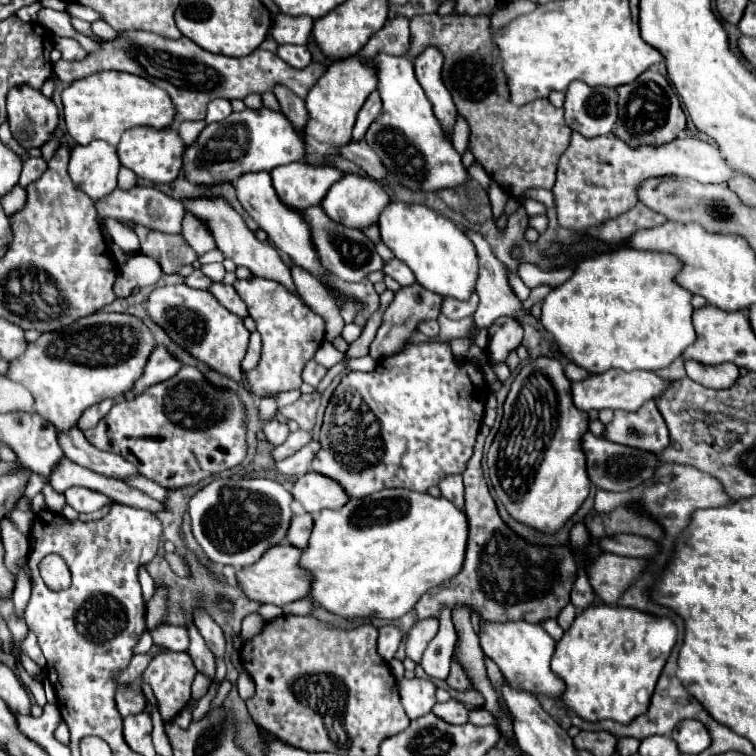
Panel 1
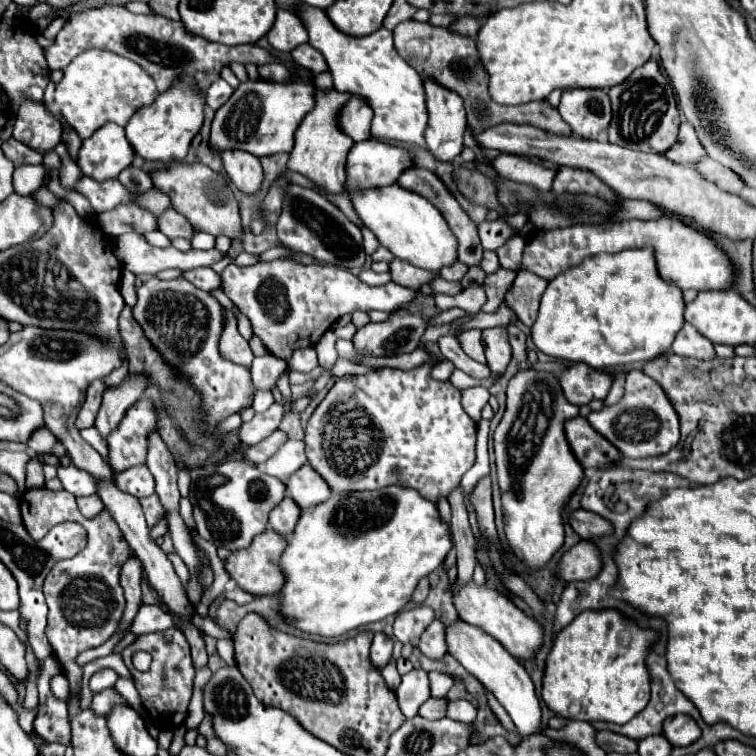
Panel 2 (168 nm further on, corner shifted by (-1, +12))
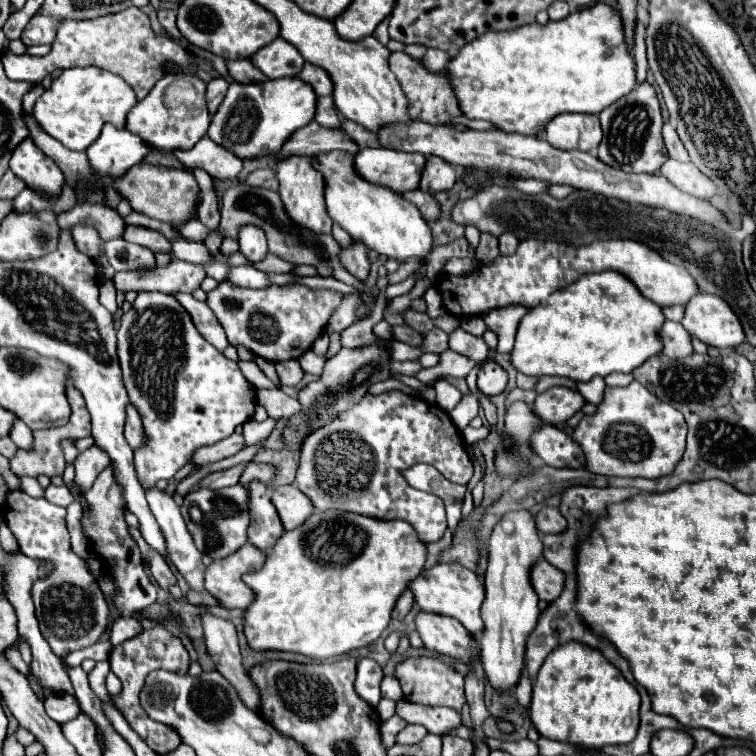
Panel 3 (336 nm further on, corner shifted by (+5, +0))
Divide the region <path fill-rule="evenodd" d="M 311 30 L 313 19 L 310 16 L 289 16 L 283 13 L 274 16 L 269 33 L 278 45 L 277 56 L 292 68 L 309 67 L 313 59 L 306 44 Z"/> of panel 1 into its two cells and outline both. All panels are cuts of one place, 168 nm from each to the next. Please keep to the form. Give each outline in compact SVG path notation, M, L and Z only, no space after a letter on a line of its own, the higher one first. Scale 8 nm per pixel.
M280 13L273 17L273 26L269 33L277 45L306 45L311 30L313 19L310 16L289 16Z
M278 45L277 56L292 68L306 68L313 62L309 48L306 45Z

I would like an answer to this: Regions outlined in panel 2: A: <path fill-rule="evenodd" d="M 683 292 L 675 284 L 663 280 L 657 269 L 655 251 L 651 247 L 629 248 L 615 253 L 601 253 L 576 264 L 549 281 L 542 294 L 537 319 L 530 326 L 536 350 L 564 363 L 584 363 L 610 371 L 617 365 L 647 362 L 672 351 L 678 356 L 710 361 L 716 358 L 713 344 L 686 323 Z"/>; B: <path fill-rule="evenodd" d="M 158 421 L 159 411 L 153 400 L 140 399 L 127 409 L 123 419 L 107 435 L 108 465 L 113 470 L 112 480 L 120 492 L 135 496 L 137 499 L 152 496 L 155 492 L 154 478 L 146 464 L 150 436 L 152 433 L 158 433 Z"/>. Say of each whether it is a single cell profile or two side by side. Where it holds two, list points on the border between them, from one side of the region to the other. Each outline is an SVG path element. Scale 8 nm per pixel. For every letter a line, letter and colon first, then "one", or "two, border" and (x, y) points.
A: two, border (685, 322), (676, 333), (670, 350)
B: two, border (145, 465), (142, 464), (113, 473)

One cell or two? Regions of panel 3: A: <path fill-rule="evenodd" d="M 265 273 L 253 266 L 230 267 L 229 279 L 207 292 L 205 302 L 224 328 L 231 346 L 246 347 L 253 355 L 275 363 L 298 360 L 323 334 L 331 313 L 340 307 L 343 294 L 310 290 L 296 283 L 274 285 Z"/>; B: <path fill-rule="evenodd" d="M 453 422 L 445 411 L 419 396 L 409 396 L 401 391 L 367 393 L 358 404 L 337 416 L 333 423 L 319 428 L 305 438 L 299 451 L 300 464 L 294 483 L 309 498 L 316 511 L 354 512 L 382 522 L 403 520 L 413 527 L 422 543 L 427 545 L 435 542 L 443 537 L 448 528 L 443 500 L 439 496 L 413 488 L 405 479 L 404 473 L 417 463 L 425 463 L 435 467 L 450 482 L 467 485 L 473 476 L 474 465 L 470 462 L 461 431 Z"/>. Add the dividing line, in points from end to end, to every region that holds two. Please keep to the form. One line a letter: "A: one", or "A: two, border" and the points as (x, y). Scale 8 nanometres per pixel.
A: two, border (227, 280), (237, 285), (251, 288), (266, 288), (274, 285)
B: one

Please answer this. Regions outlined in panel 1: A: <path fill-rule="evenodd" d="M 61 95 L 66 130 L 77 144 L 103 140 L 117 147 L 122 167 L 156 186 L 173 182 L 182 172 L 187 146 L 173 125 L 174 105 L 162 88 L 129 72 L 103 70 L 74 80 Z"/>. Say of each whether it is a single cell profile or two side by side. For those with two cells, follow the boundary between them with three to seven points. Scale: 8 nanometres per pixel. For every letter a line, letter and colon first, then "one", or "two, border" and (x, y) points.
A: two, border (172, 125), (159, 128), (135, 125), (120, 136), (117, 146)

